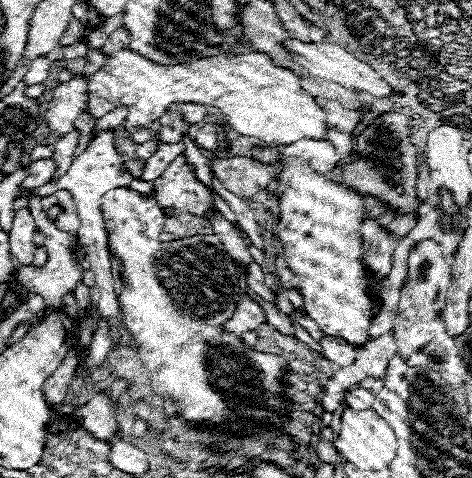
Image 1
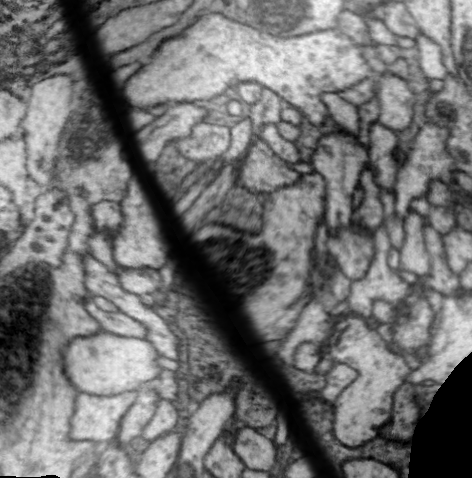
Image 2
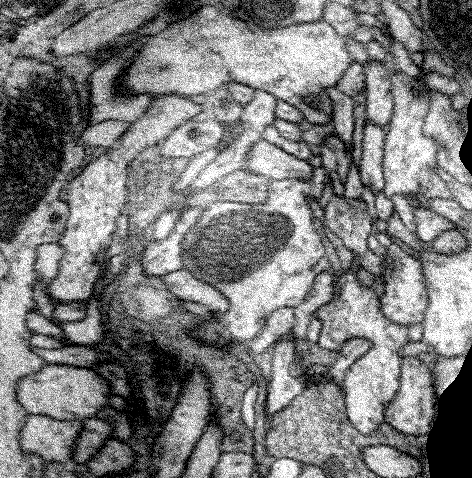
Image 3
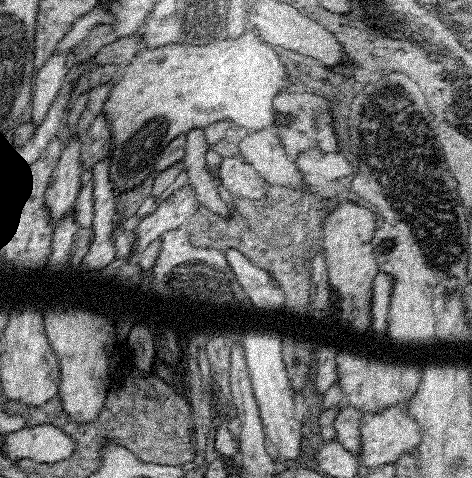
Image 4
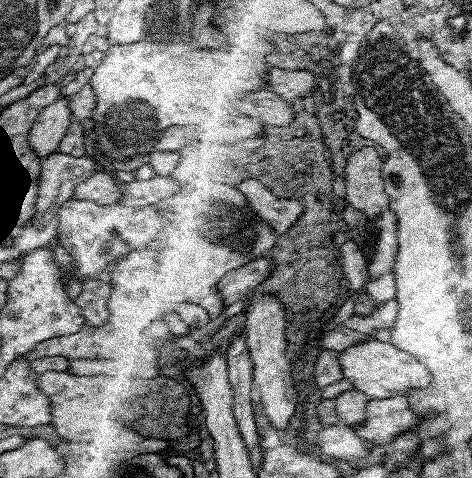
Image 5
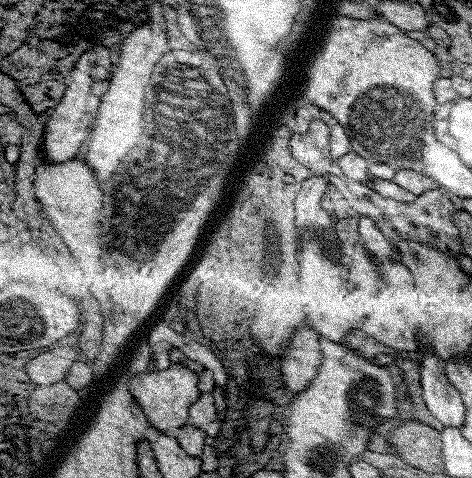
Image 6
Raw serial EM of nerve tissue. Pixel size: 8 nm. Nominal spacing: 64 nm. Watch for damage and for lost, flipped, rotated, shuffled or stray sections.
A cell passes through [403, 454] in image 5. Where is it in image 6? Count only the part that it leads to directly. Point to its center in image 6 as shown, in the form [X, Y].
[146, 464]

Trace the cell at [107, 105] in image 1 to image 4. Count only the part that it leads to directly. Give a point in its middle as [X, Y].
[95, 144]

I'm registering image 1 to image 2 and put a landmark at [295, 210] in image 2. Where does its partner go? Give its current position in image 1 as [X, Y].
[134, 219]

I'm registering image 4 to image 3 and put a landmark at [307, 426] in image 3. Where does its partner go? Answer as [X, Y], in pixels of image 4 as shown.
[153, 431]

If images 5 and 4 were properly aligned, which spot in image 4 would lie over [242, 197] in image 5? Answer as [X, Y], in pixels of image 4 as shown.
[218, 262]

